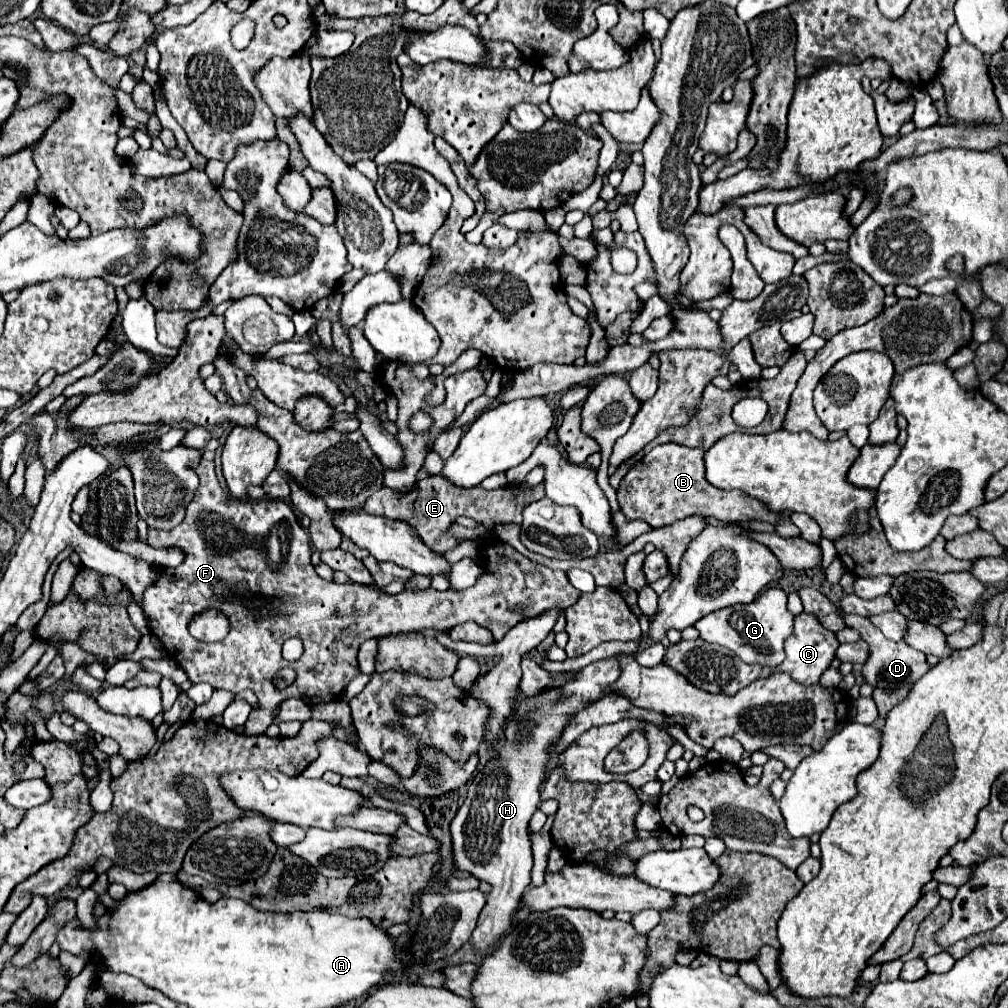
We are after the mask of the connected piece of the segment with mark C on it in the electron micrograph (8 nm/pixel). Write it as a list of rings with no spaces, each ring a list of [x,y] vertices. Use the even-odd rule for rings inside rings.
[[[802,612],[794,618],[794,636],[788,638],[788,642],[784,646],[786,660],[778,668],[778,672],[788,672],[788,674],[792,674],[792,678],[796,678],[804,684],[816,684],[820,680],[820,676],[828,670],[830,662],[834,660],[838,646],[840,646],[840,642],[836,640],[834,632],[824,628],[824,624],[814,614]]]

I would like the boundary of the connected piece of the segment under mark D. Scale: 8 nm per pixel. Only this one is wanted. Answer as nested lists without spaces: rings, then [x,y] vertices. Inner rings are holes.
[[[844,614],[844,620],[848,622],[850,628],[860,632],[862,640],[866,640],[870,644],[870,658],[864,664],[862,674],[864,674],[864,680],[874,686],[872,698],[874,698],[874,702],[878,706],[880,720],[886,720],[886,716],[892,710],[892,706],[896,706],[898,702],[908,698],[910,688],[914,686],[914,682],[918,682],[918,678],[922,678],[930,670],[930,666],[926,662],[926,656],[920,654],[918,650],[914,650],[912,646],[908,646],[906,642],[886,640],[880,634],[880,630],[876,630],[876,626],[872,626],[872,622],[868,618],[860,618],[856,614]]]

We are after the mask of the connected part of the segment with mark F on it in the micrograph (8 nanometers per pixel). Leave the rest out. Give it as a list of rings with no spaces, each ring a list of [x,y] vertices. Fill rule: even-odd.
[[[208,460],[200,462],[200,470],[196,472],[200,474],[200,486],[196,498],[188,504],[184,522],[170,532],[148,530],[148,544],[152,548],[178,546],[186,552],[186,560],[178,568],[160,570],[158,582],[142,594],[142,608],[148,616],[150,632],[164,644],[166,654],[182,666],[194,684],[208,682],[214,688],[234,686],[224,690],[232,694],[252,690],[258,696],[258,708],[252,710],[244,724],[244,734],[264,734],[274,722],[272,714],[284,698],[294,696],[308,706],[338,700],[350,680],[360,674],[358,650],[368,638],[422,628],[450,630],[472,620],[488,628],[496,640],[502,640],[524,618],[532,618],[554,606],[566,608],[566,632],[570,636],[566,644],[568,658],[586,654],[608,640],[626,642],[642,634],[638,618],[618,590],[598,586],[592,594],[580,596],[580,590],[568,582],[566,572],[536,564],[516,548],[500,542],[488,542],[480,548],[480,562],[486,562],[486,572],[472,588],[462,592],[436,592],[426,588],[388,596],[378,588],[362,584],[326,582],[310,562],[312,544],[308,532],[284,500],[246,502],[228,496],[218,484],[214,462]],[[232,528],[246,540],[234,548],[228,546]],[[272,530],[286,530],[286,548],[282,548],[284,554],[280,554],[280,560],[268,560],[266,542]],[[204,608],[222,608],[228,614],[232,626],[224,642],[202,644],[190,636],[188,622]],[[570,612],[576,614],[570,618]],[[292,636],[304,642],[304,654],[298,662],[286,662],[280,656],[284,640]],[[284,666],[296,672],[296,682],[280,690],[274,686],[274,676]]]

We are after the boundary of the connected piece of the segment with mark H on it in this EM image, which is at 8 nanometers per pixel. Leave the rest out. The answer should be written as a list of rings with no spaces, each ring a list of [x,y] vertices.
[[[614,654],[606,660],[592,662],[576,672],[564,686],[542,690],[540,694],[522,700],[504,728],[504,740],[498,744],[496,754],[478,766],[468,784],[468,796],[454,816],[450,832],[456,868],[492,884],[492,892],[488,894],[488,902],[470,940],[476,952],[494,948],[508,934],[524,890],[530,886],[532,848],[528,822],[540,804],[538,788],[546,776],[550,750],[562,736],[570,718],[600,700],[604,690],[620,678],[620,658],[622,654]]]

